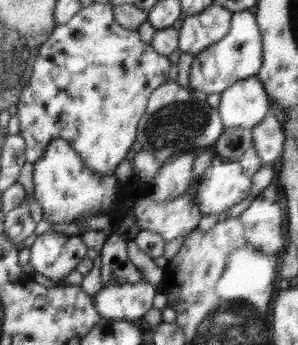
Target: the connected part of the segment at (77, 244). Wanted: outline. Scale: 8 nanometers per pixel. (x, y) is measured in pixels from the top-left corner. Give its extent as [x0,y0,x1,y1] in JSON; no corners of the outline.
[29,231,87,286]

